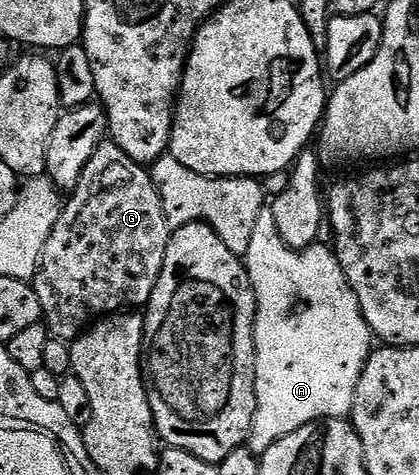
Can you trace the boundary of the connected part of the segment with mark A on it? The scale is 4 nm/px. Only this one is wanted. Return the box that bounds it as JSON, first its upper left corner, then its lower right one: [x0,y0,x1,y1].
[242,206,374,454]

